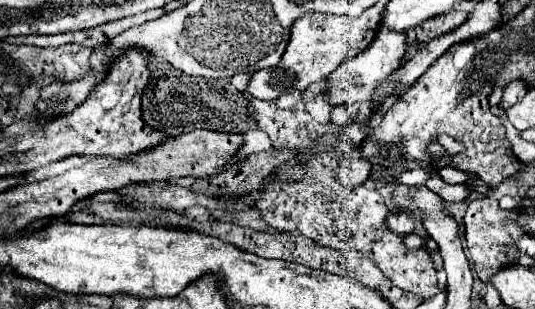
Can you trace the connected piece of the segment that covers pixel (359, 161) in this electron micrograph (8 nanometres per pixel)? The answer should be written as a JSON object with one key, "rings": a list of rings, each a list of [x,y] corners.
{"rings":[[[342,158],[338,162],[336,176],[344,186],[360,186],[370,180],[372,164],[368,158]]]}

